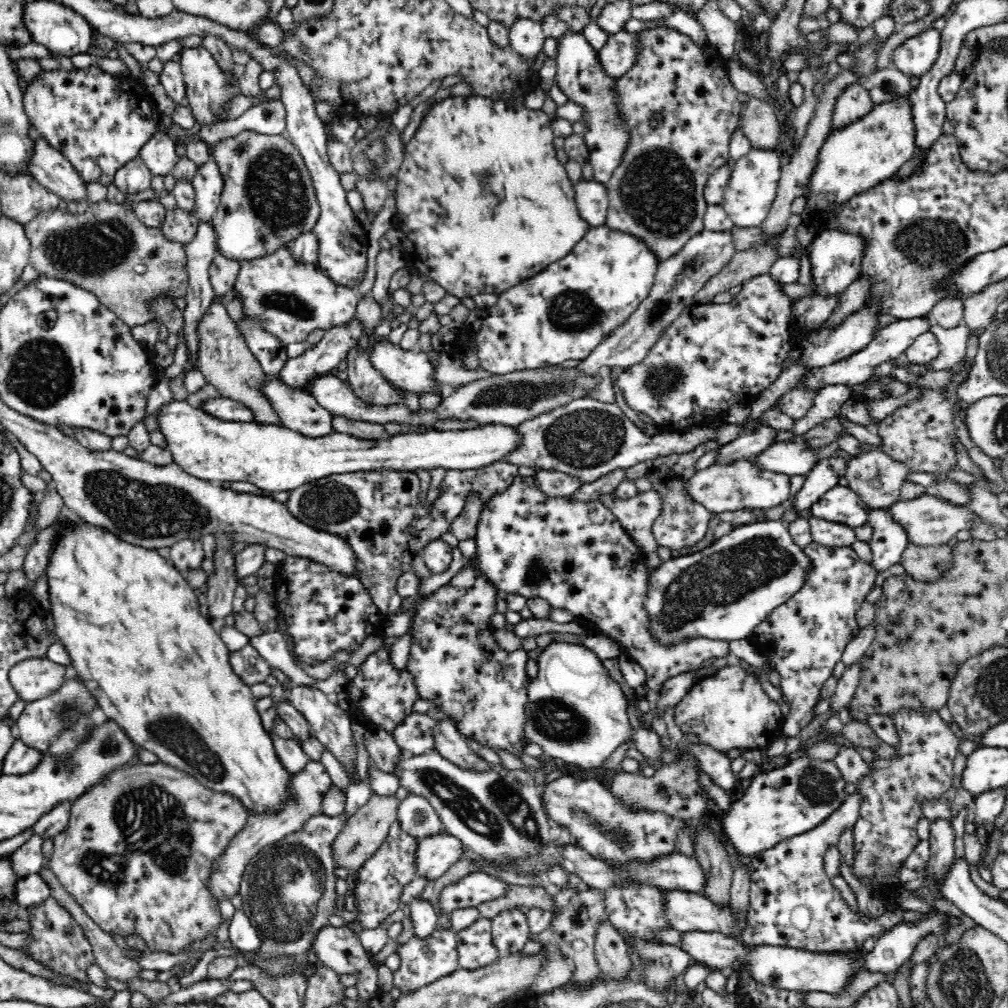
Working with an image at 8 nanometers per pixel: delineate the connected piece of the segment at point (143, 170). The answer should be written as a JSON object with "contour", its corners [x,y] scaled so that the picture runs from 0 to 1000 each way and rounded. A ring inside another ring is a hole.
{"contour":[[[137,156],[115,170],[112,183],[124,192],[135,192],[150,186],[150,169]]]}

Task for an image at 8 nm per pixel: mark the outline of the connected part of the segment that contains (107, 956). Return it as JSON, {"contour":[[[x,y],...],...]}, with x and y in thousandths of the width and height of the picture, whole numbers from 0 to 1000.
{"contour":[[[47,857],[40,862],[40,869],[46,873],[48,878],[50,878],[50,889],[55,891],[58,896],[60,896],[65,903],[69,904],[71,910],[75,916],[81,921],[82,927],[85,929],[85,932],[89,935],[91,938],[91,943],[93,943],[93,953],[105,969],[111,969],[112,971],[119,972],[119,974],[125,974],[131,971],[139,971],[138,965],[142,962],[140,958],[135,954],[135,952],[128,951],[125,947],[122,946],[121,940],[115,937],[112,933],[112,929],[103,925],[95,915],[89,911],[83,905],[83,902],[75,895],[75,892],[58,875],[57,869],[52,865]]]}

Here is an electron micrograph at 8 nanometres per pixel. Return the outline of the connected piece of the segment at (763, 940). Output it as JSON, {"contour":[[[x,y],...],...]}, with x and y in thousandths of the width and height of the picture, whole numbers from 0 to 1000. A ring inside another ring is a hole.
{"contour":[[[847,782],[843,783],[843,787],[841,788],[839,794],[833,799],[830,805],[827,805],[815,817],[809,819],[806,823],[802,825],[798,825],[798,827],[793,827],[787,829],[786,831],[782,831],[780,833],[775,833],[772,837],[766,839],[766,841],[762,841],[762,843],[758,843],[756,845],[750,845],[745,851],[741,852],[742,854],[742,865],[743,872],[745,875],[744,883],[743,883],[743,902],[741,905],[741,921],[737,923],[736,927],[736,935],[742,940],[752,939],[752,938],[774,938],[774,939],[782,939],[782,940],[794,940],[794,942],[808,944],[808,945],[849,945],[856,942],[856,937],[862,930],[875,930],[879,927],[883,922],[887,921],[889,918],[893,918],[897,916],[897,914],[903,911],[903,907],[896,903],[890,896],[883,898],[881,902],[878,903],[876,908],[868,912],[864,912],[857,905],[854,905],[852,902],[850,904],[845,904],[845,901],[835,892],[835,887],[832,882],[829,882],[827,878],[825,878],[824,871],[821,869],[817,861],[818,855],[818,845],[820,841],[825,838],[829,838],[832,832],[833,827],[839,822],[844,822],[846,817],[851,813],[852,811],[852,800],[854,797],[854,790],[852,788],[852,784],[848,784]]]}

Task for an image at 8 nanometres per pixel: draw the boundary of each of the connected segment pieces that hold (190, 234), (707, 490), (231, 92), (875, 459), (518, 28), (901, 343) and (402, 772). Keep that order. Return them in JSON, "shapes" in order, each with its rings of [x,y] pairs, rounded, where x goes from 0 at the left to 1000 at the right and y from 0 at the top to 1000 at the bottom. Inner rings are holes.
{"shapes":[[[[177,203],[166,208],[158,227],[167,238],[184,244],[190,240],[196,226],[197,216],[193,211],[181,208]]],[[[748,454],[724,461],[708,460],[690,468],[690,472],[683,476],[683,490],[704,509],[774,503],[784,494],[784,484],[784,473],[750,463]]],[[[201,47],[197,48],[187,48],[187,50],[182,50],[179,53],[180,70],[182,73],[182,78],[185,84],[185,102],[190,109],[190,112],[194,118],[201,125],[213,122],[214,120],[225,120],[225,104],[226,102],[237,92],[235,85],[235,76],[239,71],[237,68],[235,73],[222,73],[220,68],[216,65],[214,59],[210,54]]],[[[865,445],[860,449],[856,449],[850,453],[846,453],[841,457],[839,464],[839,475],[841,475],[841,483],[853,492],[853,495],[865,505],[883,505],[888,499],[893,497],[893,486],[895,480],[899,478],[899,472],[903,470],[903,465],[897,459],[891,459],[881,450]]],[[[516,18],[505,28],[506,47],[520,57],[530,58],[539,50],[542,38],[535,21]]],[[[921,313],[907,314],[890,317],[879,322],[867,333],[859,345],[851,347],[851,349],[848,349],[845,353],[841,353],[841,355],[837,355],[837,357],[831,357],[831,359],[827,359],[827,361],[821,361],[821,363],[813,363],[813,365],[801,367],[799,374],[796,376],[794,386],[813,387],[821,381],[838,381],[842,384],[861,377],[871,361],[881,359],[881,357],[895,356],[895,351],[898,350],[898,347],[909,335],[923,327],[924,318],[925,316]]],[[[429,744],[418,749],[399,748],[392,767],[396,780],[406,784],[405,788],[417,789],[431,801],[437,809],[440,825],[455,831],[459,838],[469,847],[479,849],[481,853],[496,855],[496,853],[518,853],[526,851],[526,847],[534,845],[534,837],[546,835],[546,820],[544,808],[537,791],[536,783],[530,777],[530,770],[517,763],[505,764],[499,762],[495,766],[471,766],[458,764],[455,760],[442,754],[435,745]]]]}

